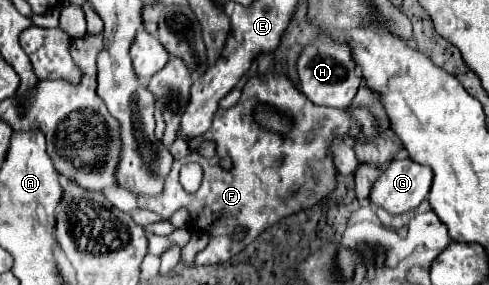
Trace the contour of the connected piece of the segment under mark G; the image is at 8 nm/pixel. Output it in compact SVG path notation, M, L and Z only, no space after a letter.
M411 159L393 161L373 183L369 201L391 215L413 211L431 189L431 169Z

